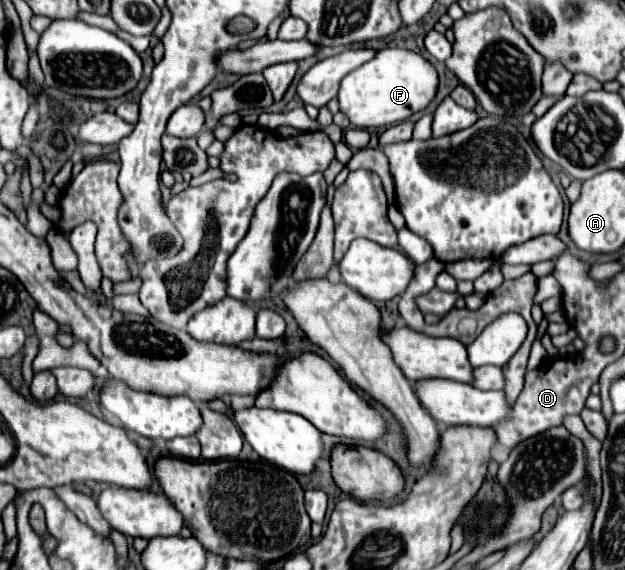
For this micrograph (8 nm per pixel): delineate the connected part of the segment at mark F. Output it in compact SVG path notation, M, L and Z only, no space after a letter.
M381 49L375 59L353 69L339 89L341 111L349 117L353 127L383 127L409 119L411 115L427 109L435 99L439 77L435 67L419 53L409 49Z

